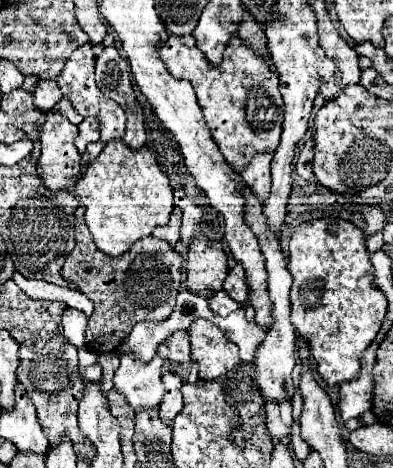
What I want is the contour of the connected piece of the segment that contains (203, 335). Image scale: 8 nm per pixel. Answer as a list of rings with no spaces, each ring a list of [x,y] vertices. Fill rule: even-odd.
[[[197,319],[189,327],[191,357],[199,363],[201,379],[217,379],[239,365],[239,351],[219,327],[205,319]]]

